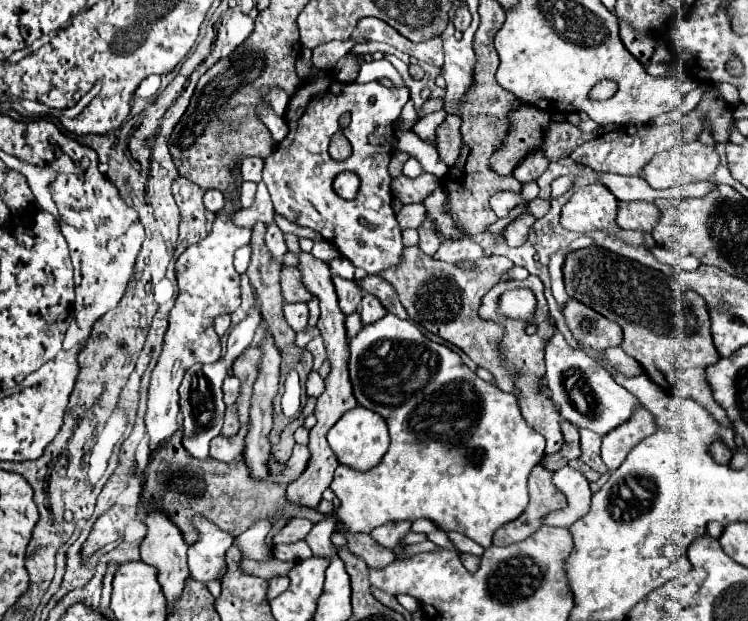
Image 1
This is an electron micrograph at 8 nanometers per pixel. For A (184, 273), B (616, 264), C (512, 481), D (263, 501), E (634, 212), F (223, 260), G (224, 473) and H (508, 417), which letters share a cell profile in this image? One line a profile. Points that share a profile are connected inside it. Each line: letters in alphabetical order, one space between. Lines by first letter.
A F
B
C H
D G
E

